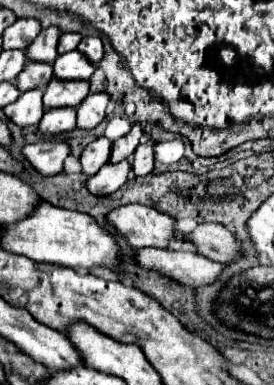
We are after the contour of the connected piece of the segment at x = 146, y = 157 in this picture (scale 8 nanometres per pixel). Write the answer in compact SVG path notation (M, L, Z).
M144 140L136 152L134 152L134 162L132 162L132 172L136 176L146 176L152 172L154 168L154 142L152 140Z

